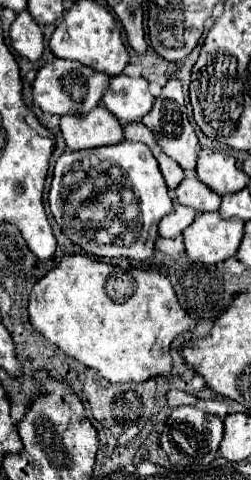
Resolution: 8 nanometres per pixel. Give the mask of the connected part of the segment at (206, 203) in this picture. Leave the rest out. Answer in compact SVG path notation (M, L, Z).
M195 175L185 177L181 181L181 185L175 189L175 199L181 205L193 207L199 213L217 211L221 205L221 197L215 191L211 191L207 185L203 185Z

